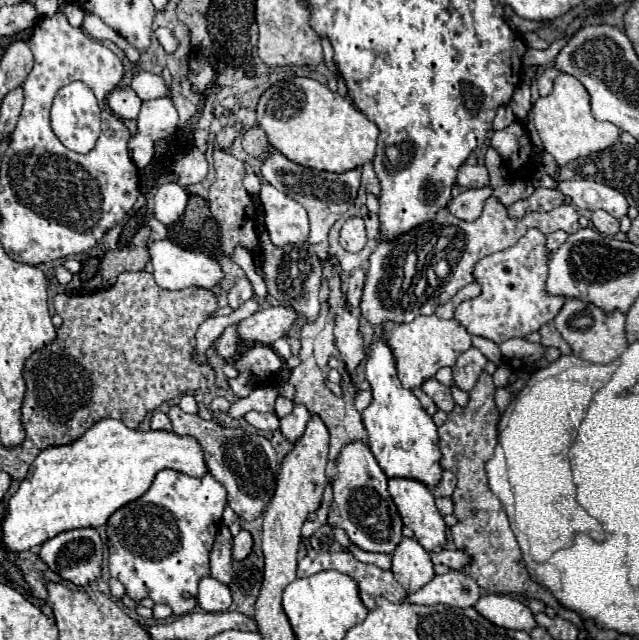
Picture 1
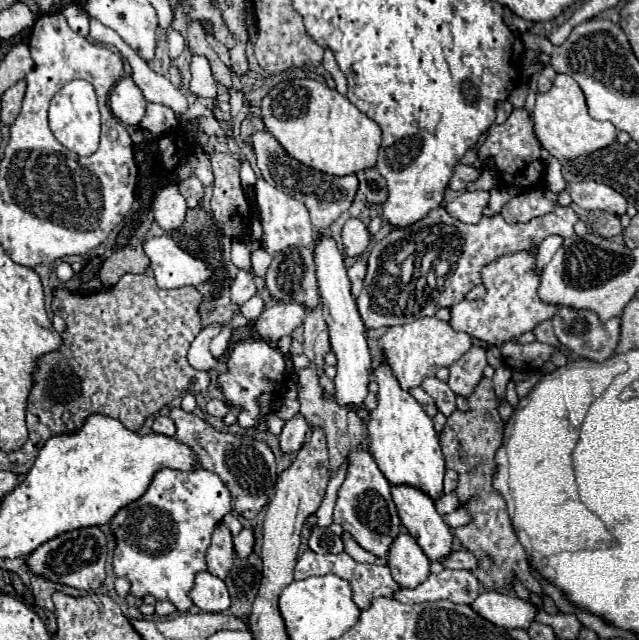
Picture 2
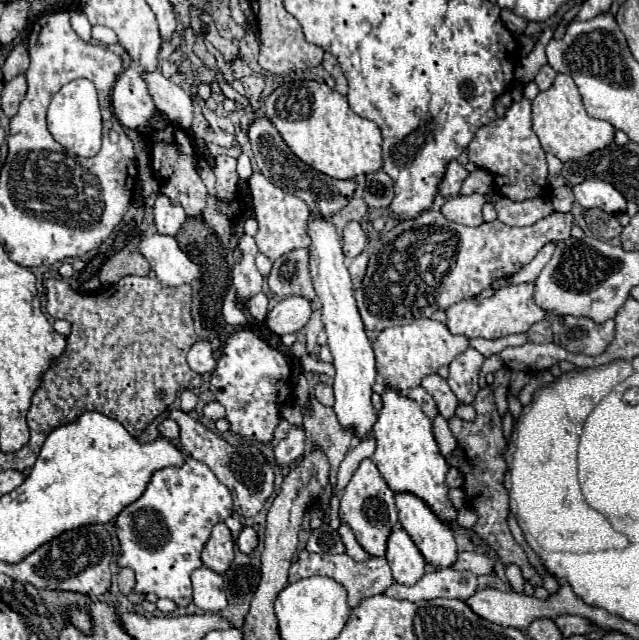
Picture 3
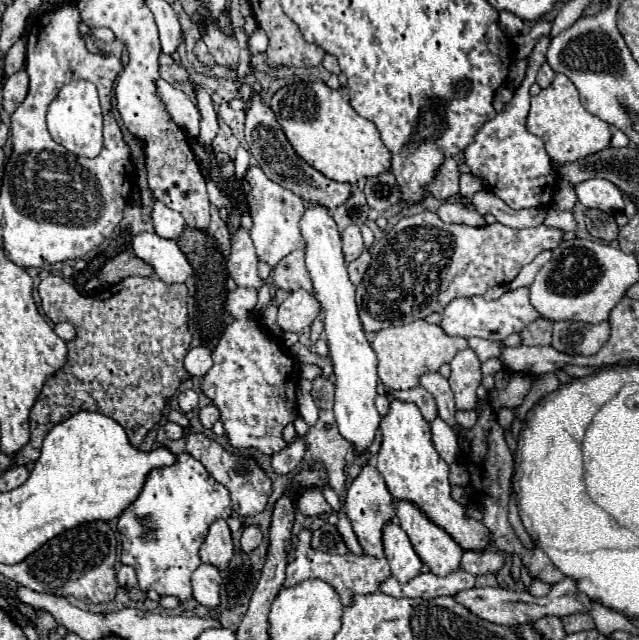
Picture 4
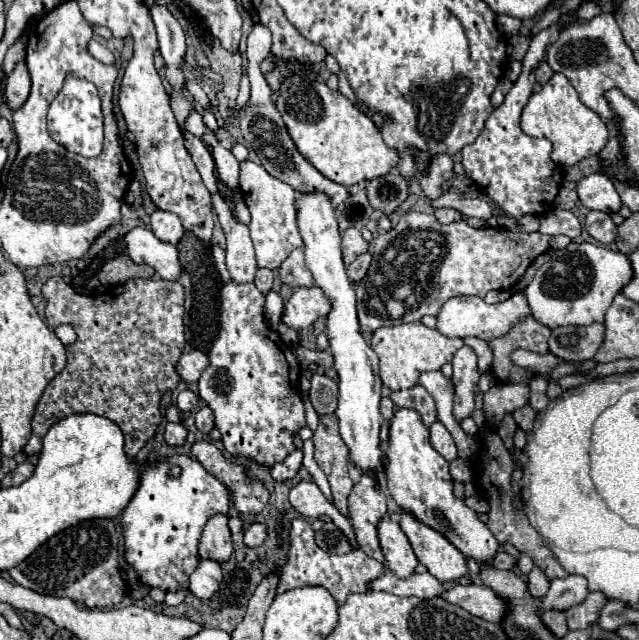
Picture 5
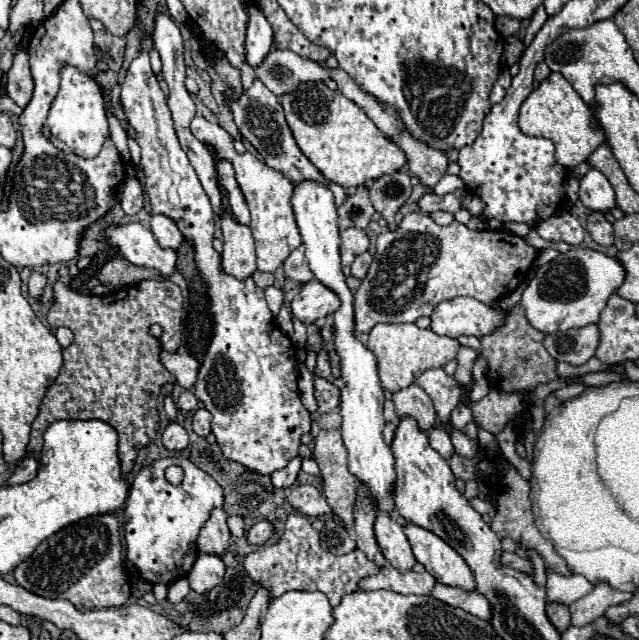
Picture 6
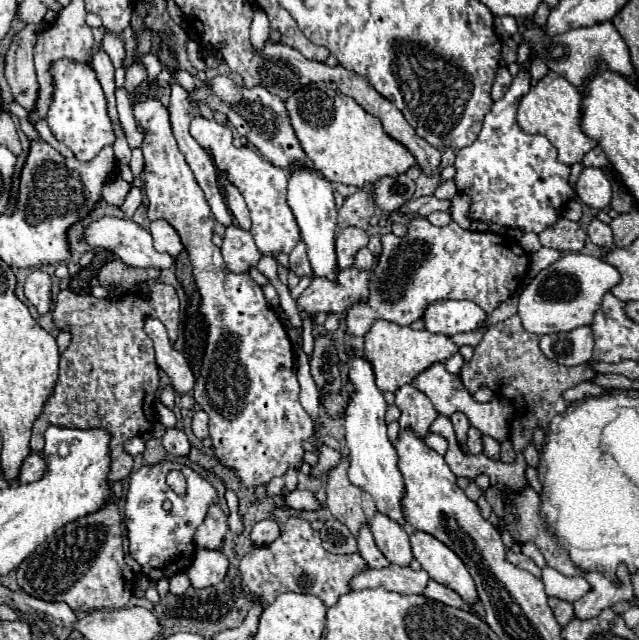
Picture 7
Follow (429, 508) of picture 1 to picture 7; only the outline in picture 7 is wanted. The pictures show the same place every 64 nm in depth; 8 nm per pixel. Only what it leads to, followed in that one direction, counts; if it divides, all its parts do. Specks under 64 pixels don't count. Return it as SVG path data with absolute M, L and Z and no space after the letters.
M426 532L412 534L410 544L414 558L422 564L432 580L452 588L454 592L460 592L468 606L474 606L478 602L472 576L468 574L464 562L448 546Z

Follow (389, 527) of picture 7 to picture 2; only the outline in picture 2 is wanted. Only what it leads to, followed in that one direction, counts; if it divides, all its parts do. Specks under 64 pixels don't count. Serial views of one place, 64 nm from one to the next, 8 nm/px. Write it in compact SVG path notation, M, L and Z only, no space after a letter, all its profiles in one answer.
M400 534L388 552L388 568L402 588L416 588L430 574L430 560L410 534Z

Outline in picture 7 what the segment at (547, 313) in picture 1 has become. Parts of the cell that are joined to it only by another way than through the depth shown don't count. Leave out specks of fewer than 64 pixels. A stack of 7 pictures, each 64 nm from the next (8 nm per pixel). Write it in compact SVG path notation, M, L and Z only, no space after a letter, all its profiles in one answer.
M438 300L428 304L422 320L428 332L454 336L476 330L486 320L486 314L470 300Z

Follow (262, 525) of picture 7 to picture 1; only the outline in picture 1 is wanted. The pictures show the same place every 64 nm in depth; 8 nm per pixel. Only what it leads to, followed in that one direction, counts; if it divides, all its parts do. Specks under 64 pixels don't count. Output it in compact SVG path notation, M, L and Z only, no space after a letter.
M240 530L238 536L234 536L234 548L232 548L232 558L234 560L244 560L252 550L252 534L248 530Z

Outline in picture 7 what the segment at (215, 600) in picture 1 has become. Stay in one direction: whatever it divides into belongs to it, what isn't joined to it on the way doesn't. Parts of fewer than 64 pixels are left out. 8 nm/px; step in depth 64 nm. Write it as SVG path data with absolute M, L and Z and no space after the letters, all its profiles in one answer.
M196 548L194 562L188 568L188 576L194 588L208 588L224 580L228 570L228 558L222 550L208 550Z

